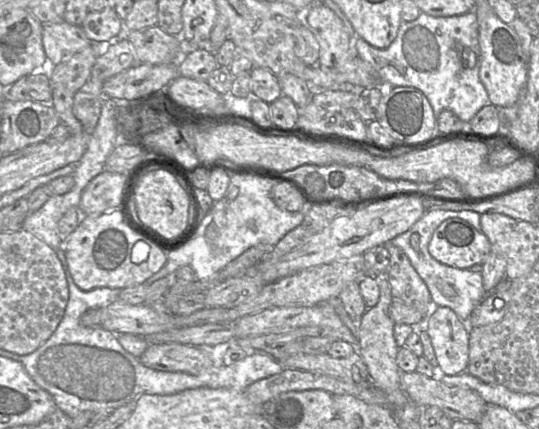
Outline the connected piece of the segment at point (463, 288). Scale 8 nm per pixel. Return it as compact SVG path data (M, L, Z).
M427 210L425 214L406 232L396 236L390 242L400 248L410 260L412 266L425 282L434 306L448 307L462 322L468 322L473 310L488 294L483 287L481 272L446 266L435 260L428 251L428 245L436 228L445 220L459 218L481 227L479 213L473 211Z

